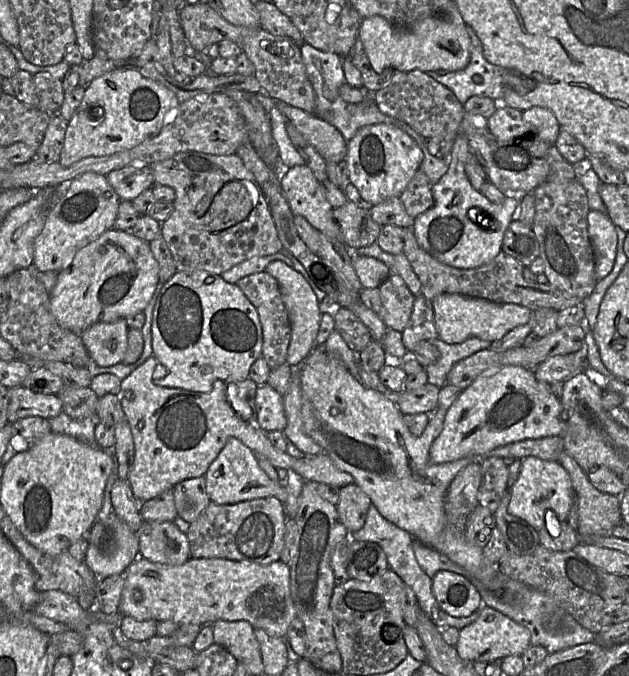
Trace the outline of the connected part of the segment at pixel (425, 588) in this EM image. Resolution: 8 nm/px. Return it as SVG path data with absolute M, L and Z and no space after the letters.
M372 504L367 513L366 521L363 527L353 533L350 533L351 540L374 542L381 546L387 556L389 569L394 571L415 593L419 607L428 618L440 629L453 627L462 629L477 619L480 609L467 617L454 617L444 612L433 595L432 578L430 578L418 564L412 547L413 536L404 529L399 528L394 523L384 518L378 509Z

